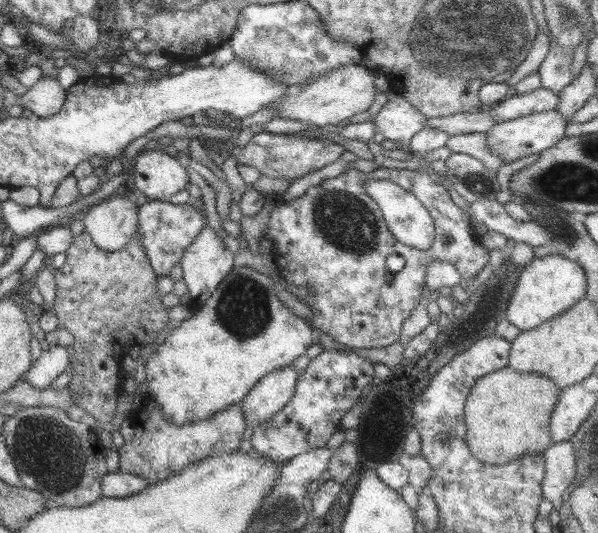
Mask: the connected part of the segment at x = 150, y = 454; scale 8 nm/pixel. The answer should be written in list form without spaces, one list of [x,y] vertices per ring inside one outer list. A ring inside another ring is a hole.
[[[146,397],[138,409],[129,410],[126,418],[134,433],[119,447],[119,470],[142,478],[148,484],[163,481],[204,457],[238,451],[242,432],[246,428],[238,403],[224,407],[204,420],[176,426],[166,422],[160,407]]]

